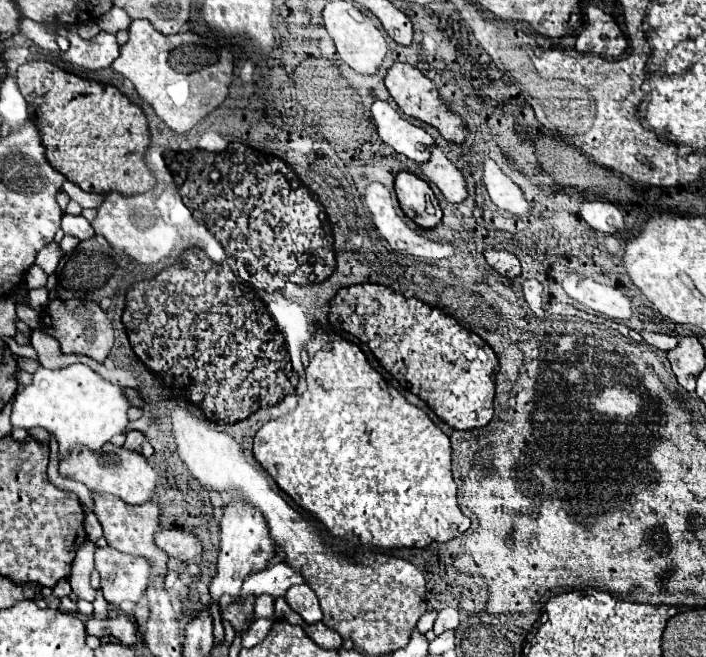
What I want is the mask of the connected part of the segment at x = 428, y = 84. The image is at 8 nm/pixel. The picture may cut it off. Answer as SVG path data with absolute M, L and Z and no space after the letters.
M396 62L388 74L386 74L386 88L390 92L390 96L396 100L396 104L400 106L400 110L406 114L406 116L412 116L412 118L418 118L430 126L434 126L442 138L450 144L462 144L468 136L468 128L466 128L466 122L444 102L444 98L438 94L434 82L424 76L418 68L414 66L408 66L408 64L400 64Z

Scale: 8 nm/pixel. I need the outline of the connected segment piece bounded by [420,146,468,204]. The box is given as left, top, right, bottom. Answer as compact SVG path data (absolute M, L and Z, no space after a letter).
M430 148L432 158L426 164L420 164L422 174L434 182L440 192L446 196L448 202L464 202L468 198L468 190L466 190L466 178L462 176L462 172L446 158L446 154L440 148Z

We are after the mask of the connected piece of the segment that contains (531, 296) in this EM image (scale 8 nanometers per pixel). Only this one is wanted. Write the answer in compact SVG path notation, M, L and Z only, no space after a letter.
M534 278L524 280L522 288L524 288L524 298L526 298L528 306L532 308L532 312L534 312L536 316L544 316L544 310L542 310L542 296L540 296L540 294L542 294L540 282L534 280Z

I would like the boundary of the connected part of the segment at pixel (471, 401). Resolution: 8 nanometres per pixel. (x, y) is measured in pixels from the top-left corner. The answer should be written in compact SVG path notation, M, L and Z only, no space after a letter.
M358 284L342 288L334 302L330 304L330 324L338 330L354 334L374 352L378 362L400 382L402 388L408 388L412 394L420 396L434 414L456 430L472 430L486 426L494 414L494 384L500 370L496 352L474 332L458 324L454 318L446 316L440 308L434 308L418 298L404 298L386 286L376 284Z

